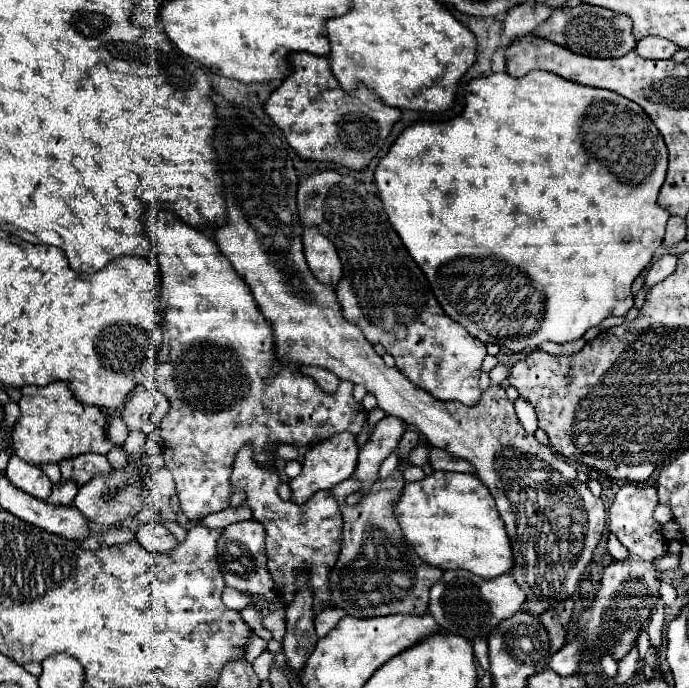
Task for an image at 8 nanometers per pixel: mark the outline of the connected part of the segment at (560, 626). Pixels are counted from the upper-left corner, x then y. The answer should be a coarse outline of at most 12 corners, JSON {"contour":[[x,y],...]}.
{"contour":[[568,598],[548,608],[540,620],[552,654],[562,648],[574,610]]}

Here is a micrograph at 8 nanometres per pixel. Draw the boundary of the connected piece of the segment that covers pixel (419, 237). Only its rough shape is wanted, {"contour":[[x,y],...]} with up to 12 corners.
{"contour":[[466,84],[374,184],[510,350],[632,308],[670,214],[632,100]]}

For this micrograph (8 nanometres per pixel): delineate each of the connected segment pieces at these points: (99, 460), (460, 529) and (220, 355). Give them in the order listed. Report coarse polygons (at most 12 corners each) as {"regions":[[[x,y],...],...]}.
{"regions":[[[80,454],[58,462],[62,478],[78,486],[114,468],[106,454]],[[474,474],[408,482],[394,518],[416,554],[480,578],[510,572]],[[148,222],[168,360],[164,466],[192,522],[230,504],[234,454],[360,434],[276,368],[272,326],[204,230]]]}

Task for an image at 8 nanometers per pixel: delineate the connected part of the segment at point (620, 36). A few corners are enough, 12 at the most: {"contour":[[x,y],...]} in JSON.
{"contour":[[556,8],[534,34],[588,58],[636,46],[628,16]]}

